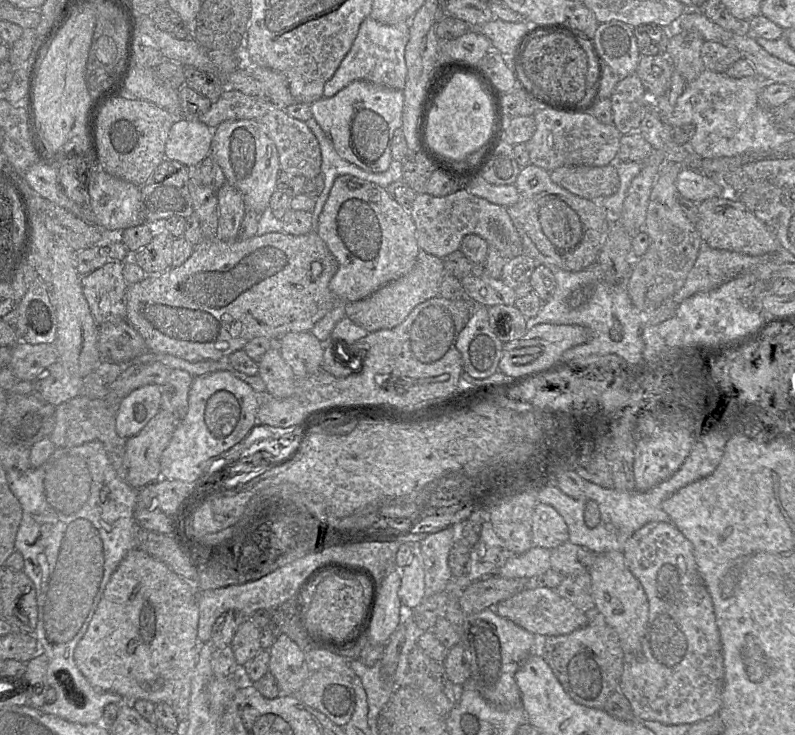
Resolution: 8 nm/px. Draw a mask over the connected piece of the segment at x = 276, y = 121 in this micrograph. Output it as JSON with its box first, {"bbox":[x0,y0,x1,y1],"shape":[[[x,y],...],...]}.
{"bbox":[198,89,321,179],"shape":[[[224,89],[217,101],[198,120],[211,129],[228,120],[247,119],[255,121],[274,142],[280,163],[280,171],[291,177],[303,176],[313,179],[321,173],[321,151],[317,139],[305,122],[296,120],[285,113],[267,98],[254,98],[234,89]]]}

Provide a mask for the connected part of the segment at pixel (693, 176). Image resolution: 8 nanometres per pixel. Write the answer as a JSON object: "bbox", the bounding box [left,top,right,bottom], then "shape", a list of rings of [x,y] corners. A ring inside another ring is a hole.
{"bbox":[676,167,723,203],"shape":[[[686,167],[679,172],[676,187],[680,197],[696,203],[723,195],[723,184],[716,178]]]}

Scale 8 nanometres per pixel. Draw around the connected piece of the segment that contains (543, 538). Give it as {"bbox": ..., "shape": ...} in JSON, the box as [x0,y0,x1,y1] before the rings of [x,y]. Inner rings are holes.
{"bbox":[532,502,568,549],"shape":[[[538,502],[532,516],[533,546],[553,549],[568,541],[568,527],[562,516],[552,506]]]}

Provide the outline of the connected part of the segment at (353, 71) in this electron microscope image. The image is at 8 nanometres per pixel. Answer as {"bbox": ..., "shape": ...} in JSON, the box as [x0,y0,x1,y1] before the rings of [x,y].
{"bbox":[323,17,409,98],"shape":[[[367,17],[360,25],[353,44],[332,77],[325,83],[323,98],[333,97],[353,81],[367,81],[375,85],[403,90],[407,66],[405,47],[409,40],[409,23],[381,24]]]}

